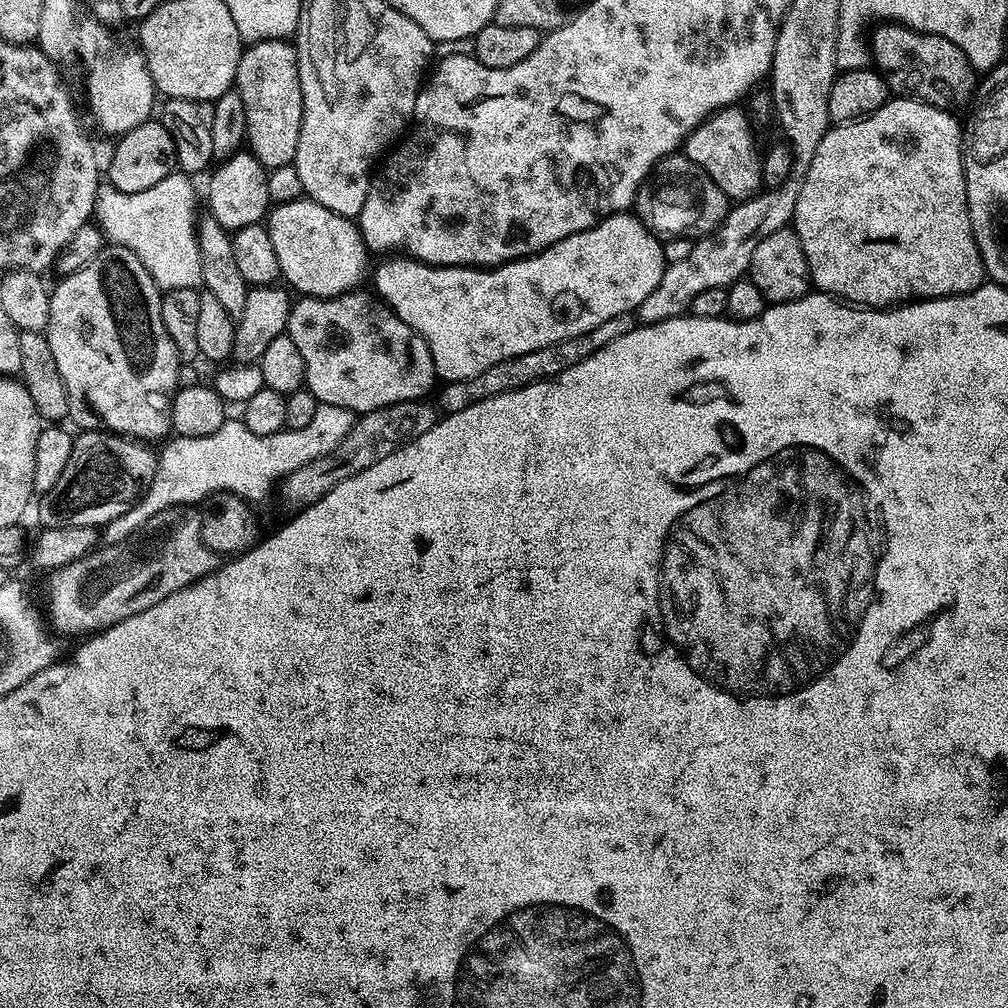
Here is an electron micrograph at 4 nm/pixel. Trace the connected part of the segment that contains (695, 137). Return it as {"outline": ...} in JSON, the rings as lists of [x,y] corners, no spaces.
{"outline":[[[743,107],[721,108],[720,111],[702,121],[685,139],[682,145],[683,155],[690,158],[728,195],[729,201],[743,202],[752,199],[761,191],[762,148],[756,145],[756,136],[752,133],[752,124],[743,112]]]}

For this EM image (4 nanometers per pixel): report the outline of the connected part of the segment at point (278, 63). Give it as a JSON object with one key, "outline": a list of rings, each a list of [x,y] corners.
{"outline":[[[258,40],[249,43],[241,51],[234,88],[240,93],[242,106],[246,108],[247,151],[258,158],[265,170],[293,163],[298,150],[298,134],[302,130],[302,86],[295,47],[288,40]]]}

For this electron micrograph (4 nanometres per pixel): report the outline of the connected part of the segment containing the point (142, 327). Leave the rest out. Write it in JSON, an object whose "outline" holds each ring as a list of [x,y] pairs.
{"outline":[[[105,246],[100,251],[98,258],[94,258],[82,270],[63,277],[60,285],[51,289],[48,301],[50,302],[50,318],[46,335],[50,342],[50,350],[54,353],[54,362],[58,362],[58,374],[62,374],[62,382],[66,386],[66,398],[68,399],[68,414],[71,423],[77,424],[80,430],[103,430],[127,436],[141,442],[153,442],[152,440],[163,441],[172,432],[172,398],[176,395],[176,379],[178,368],[182,363],[174,342],[170,342],[170,334],[166,334],[166,326],[162,323],[162,302],[160,297],[162,290],[154,282],[154,278],[138,262],[138,258],[130,250]]]}

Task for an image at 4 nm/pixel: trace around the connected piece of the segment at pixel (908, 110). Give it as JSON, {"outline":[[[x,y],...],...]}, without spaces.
{"outline":[[[890,98],[878,110],[874,110],[863,120],[851,120],[848,124],[832,124],[828,133],[818,142],[810,170],[802,180],[802,190],[798,194],[798,206],[794,206],[791,227],[802,242],[806,254],[808,275],[811,283],[819,291],[827,292],[833,298],[843,298],[853,306],[887,310],[905,302],[937,300],[943,296],[961,296],[972,292],[985,283],[986,273],[976,239],[972,237],[968,199],[966,198],[966,178],[964,177],[964,146],[962,124],[955,120],[951,111],[936,108],[915,98]]]}

